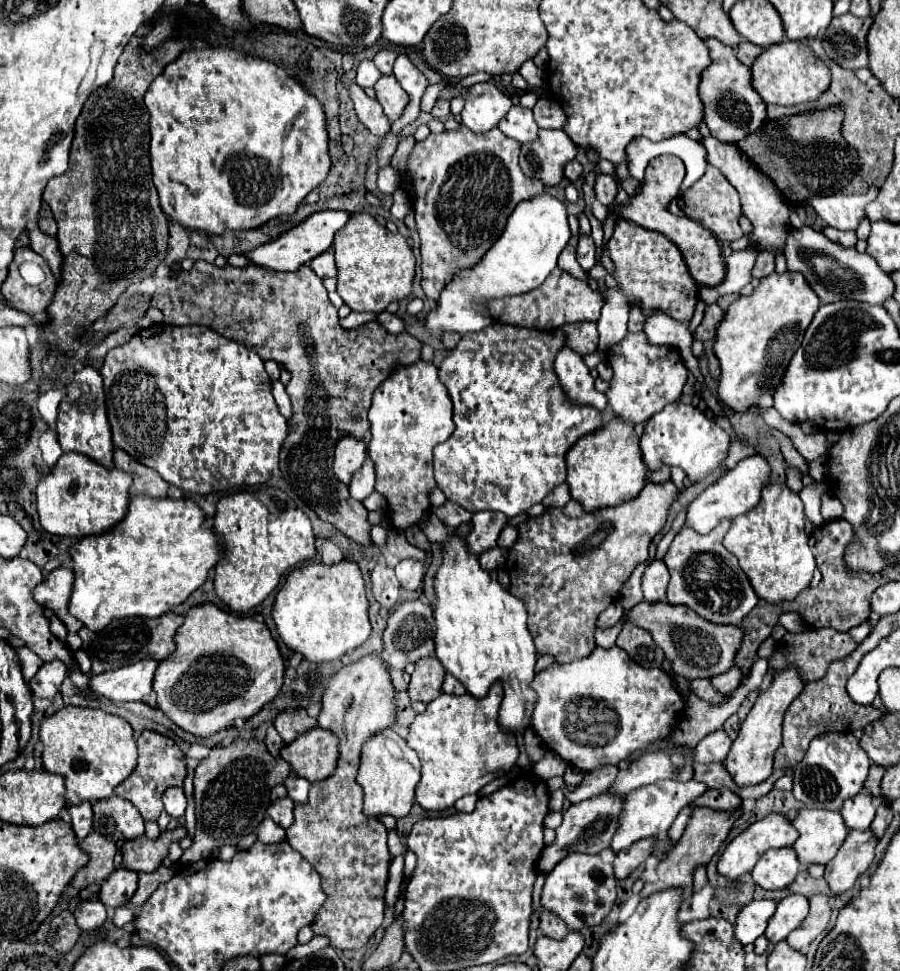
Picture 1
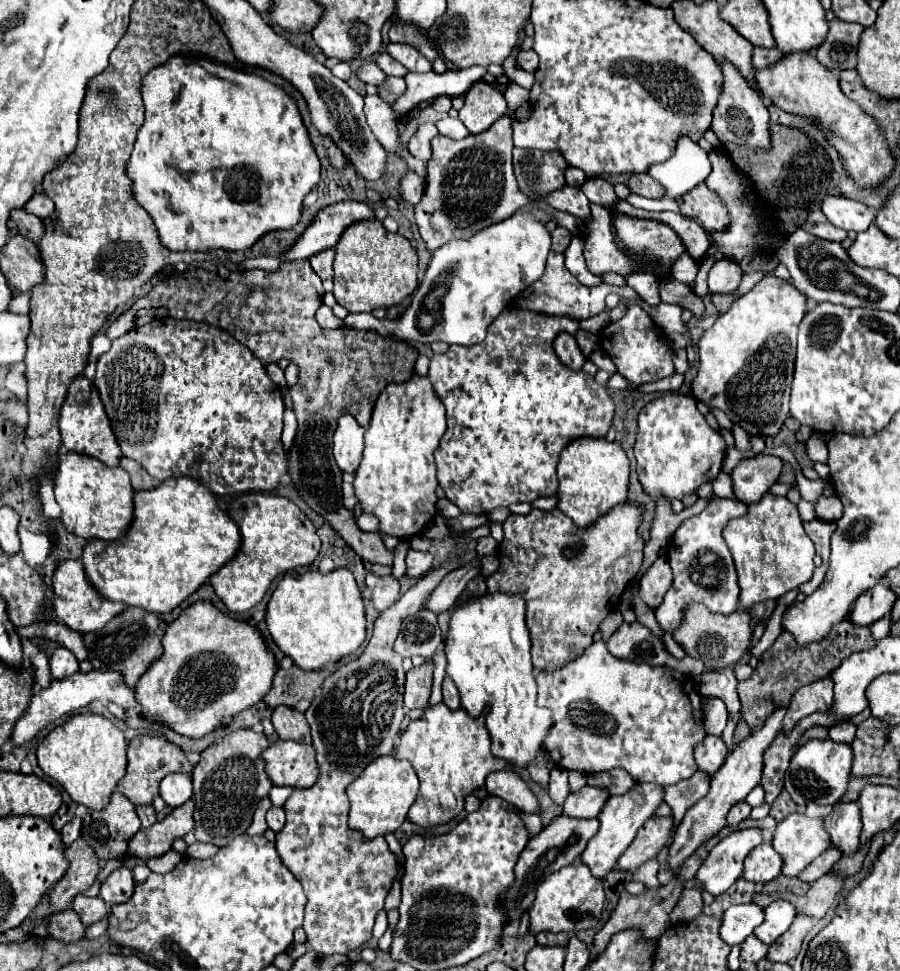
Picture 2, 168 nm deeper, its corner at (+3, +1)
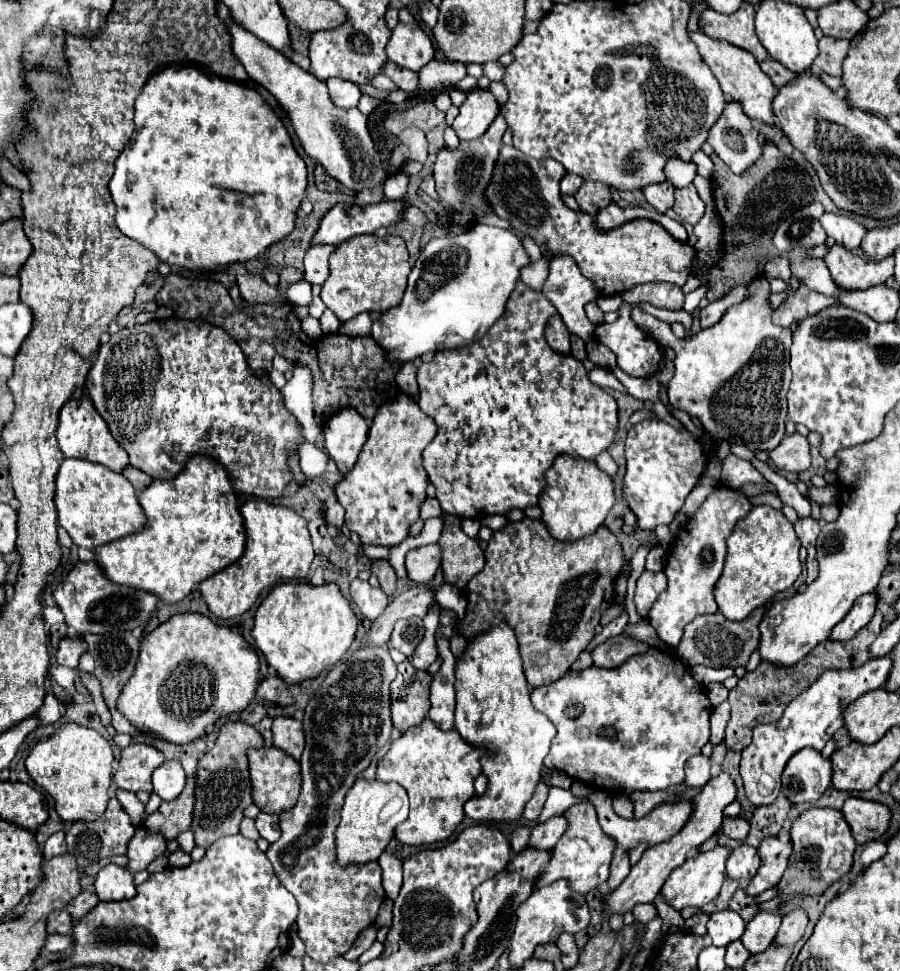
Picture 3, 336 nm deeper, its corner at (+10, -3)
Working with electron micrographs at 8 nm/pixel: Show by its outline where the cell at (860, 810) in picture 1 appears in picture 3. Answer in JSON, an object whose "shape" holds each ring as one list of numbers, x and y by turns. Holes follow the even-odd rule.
{"shape":[[813,807,799,815,797,821,791,825,791,841,793,841,791,863,779,885,781,889,779,893,785,895,787,901,801,895,823,893,833,881,837,881,851,869,853,853,857,847,841,811,829,807]]}

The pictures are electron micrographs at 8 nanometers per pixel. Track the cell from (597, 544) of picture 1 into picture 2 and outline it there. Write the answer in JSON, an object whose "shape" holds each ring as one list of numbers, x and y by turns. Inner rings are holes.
{"shape":[[620,503,616,505,610,513,602,515,594,525,586,527,586,529,578,529,570,517,566,517,560,509,552,509,552,511,540,511,540,509,532,509,528,515,510,515,506,521,504,521,504,539,498,547,498,559,500,559,500,567,494,575,486,577,486,585,488,585,488,593,520,593,526,601,526,627,530,631,530,641,532,641,532,663,536,669,540,671,554,671,554,669,560,669,564,667,566,663,570,663,572,659,576,659,578,655,584,653,586,647,592,645,592,637,594,633,598,631,598,625,602,623,602,619,614,611,618,605,620,605,620,599,622,599,622,593,626,591,628,583,634,579,634,575,638,573,640,565,642,565,642,549,644,549,644,541,640,539,638,535,638,525,640,525,640,519,642,519,642,509,638,505,632,505,632,503]]}

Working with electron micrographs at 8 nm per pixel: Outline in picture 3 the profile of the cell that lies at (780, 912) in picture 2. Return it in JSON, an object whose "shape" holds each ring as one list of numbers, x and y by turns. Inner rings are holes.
{"shape":[[761,911,753,917,751,923,747,923,747,929,745,929,741,941,749,949,749,953,753,953,753,955,761,953,773,943,775,935,779,931,779,925,781,925,779,913]]}

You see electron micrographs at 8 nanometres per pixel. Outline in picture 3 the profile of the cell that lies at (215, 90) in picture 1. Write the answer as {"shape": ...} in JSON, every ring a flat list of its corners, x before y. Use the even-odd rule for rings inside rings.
{"shape":[[169,65,163,71,149,77,145,87,141,89,137,101,135,101,135,133,131,141,125,145,123,153,115,161,115,175,109,183,109,191,113,197,113,203,117,205,117,227,121,233,129,235,131,239,139,241,167,265,177,265,185,269,215,269,217,265,229,265,229,263,243,263,247,259,257,257,263,253,269,245,277,243,279,239,287,237,295,227,297,209,305,197,307,189,307,165,295,151,291,137,277,117,277,113,269,107,269,103,251,87,245,87,237,81,229,81,223,77,217,77,213,73,201,71,191,65]]}

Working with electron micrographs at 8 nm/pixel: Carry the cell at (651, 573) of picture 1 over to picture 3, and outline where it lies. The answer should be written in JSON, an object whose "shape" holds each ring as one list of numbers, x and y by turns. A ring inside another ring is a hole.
{"shape":[[643,571,643,575,637,579,637,591,635,591,635,605,637,613,645,619,657,597,667,589,667,577,663,571,651,573]]}

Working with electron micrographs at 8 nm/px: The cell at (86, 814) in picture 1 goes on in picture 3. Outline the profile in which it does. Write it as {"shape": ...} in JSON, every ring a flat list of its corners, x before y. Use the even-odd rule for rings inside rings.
{"shape":[[63,831,53,833,53,835,47,839,45,847,43,847,45,859,55,857,55,855,61,855,61,853,67,853,67,843,65,843,65,833,63,833]]}

